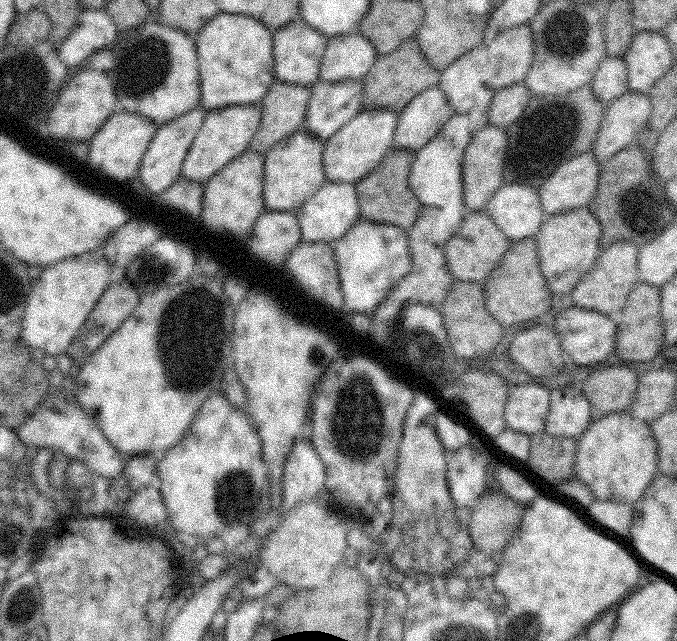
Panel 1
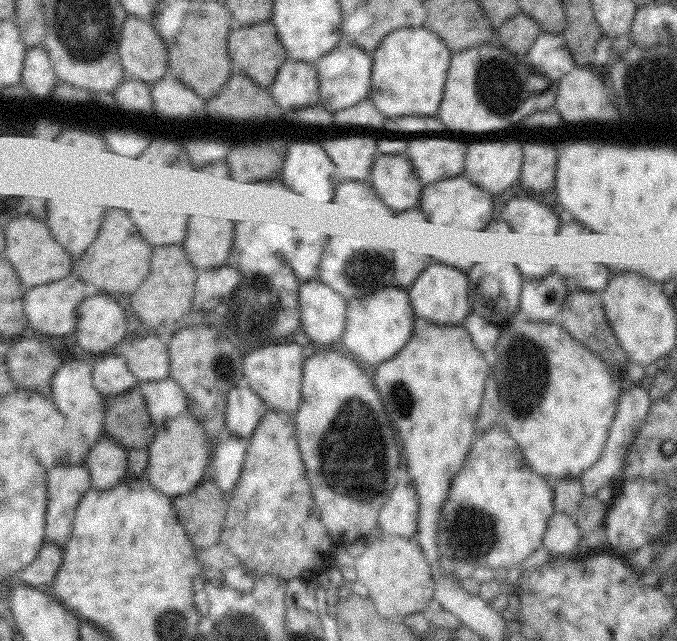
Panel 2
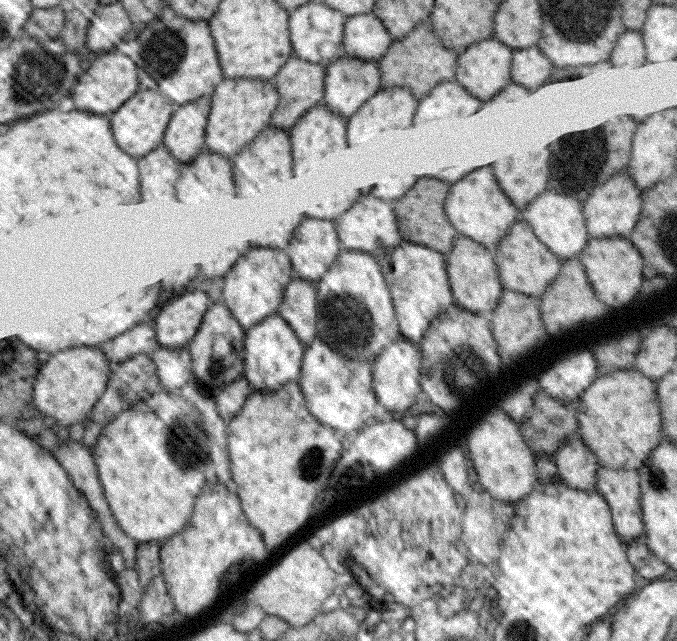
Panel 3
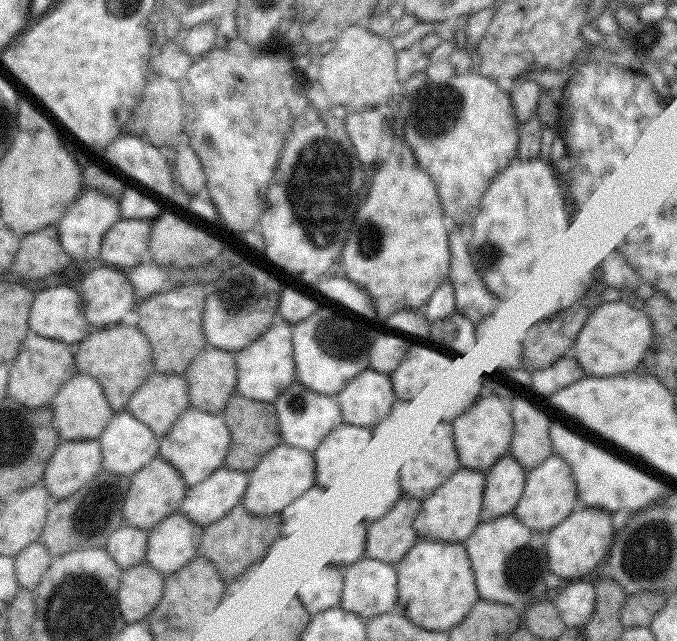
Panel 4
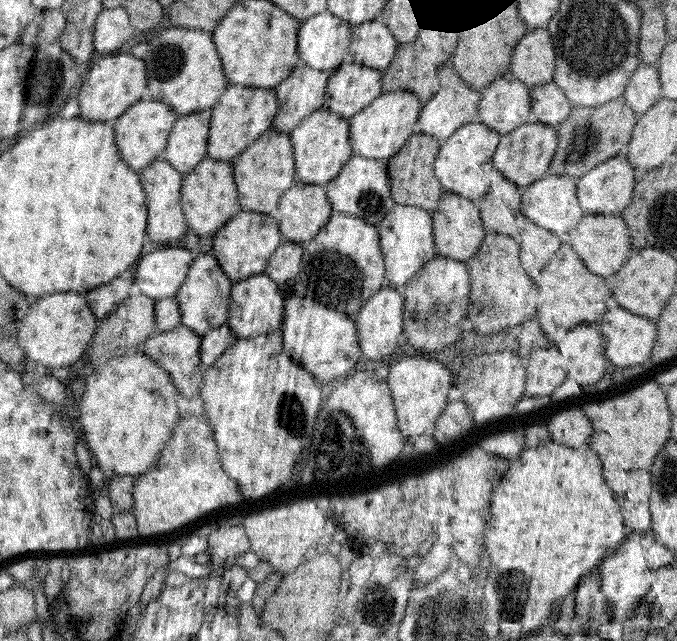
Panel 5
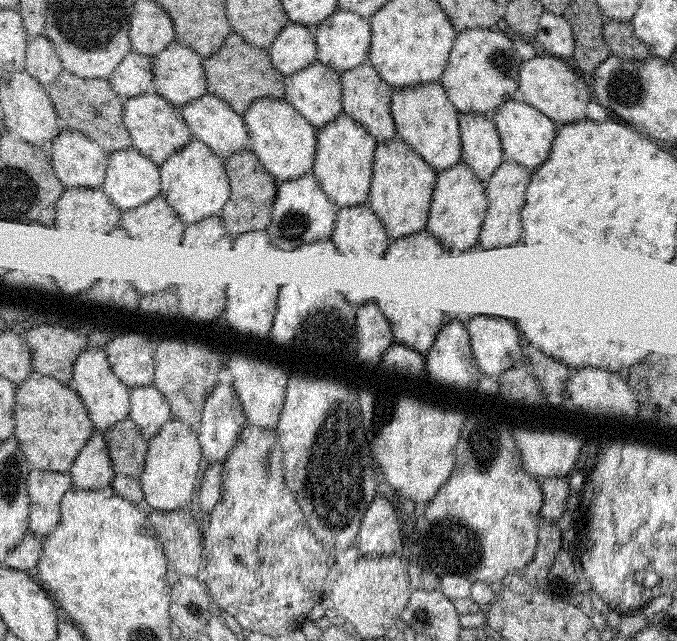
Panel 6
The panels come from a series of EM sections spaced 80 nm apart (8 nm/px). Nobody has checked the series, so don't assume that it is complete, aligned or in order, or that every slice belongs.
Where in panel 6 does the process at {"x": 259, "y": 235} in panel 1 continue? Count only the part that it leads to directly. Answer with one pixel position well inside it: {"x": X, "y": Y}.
{"x": 359, "y": 235}

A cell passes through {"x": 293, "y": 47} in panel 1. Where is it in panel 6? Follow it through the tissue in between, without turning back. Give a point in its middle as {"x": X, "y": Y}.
{"x": 345, "y": 40}

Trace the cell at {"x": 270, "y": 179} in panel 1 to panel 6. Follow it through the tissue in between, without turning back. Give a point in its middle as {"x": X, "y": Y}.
{"x": 346, "y": 159}

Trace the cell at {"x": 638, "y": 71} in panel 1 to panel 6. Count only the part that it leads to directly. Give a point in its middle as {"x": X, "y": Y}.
{"x": 6, "y": 42}

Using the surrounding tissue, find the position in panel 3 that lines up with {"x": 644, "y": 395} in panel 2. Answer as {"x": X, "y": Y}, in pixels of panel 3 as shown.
{"x": 65, "y": 457}

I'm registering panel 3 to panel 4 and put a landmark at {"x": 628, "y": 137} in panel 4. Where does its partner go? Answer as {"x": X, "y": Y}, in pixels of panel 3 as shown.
{"x": 49, "y": 566}

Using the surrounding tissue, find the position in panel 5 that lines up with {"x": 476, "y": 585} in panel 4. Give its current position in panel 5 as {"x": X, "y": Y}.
{"x": 211, "y": 43}

